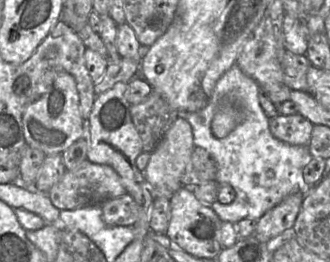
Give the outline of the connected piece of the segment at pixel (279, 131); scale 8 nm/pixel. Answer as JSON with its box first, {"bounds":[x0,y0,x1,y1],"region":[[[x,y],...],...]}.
{"bounds":[269,114,314,146],"region":[[[278,114],[270,118],[269,128],[271,134],[282,142],[291,145],[307,146],[314,124],[304,116]]]}

